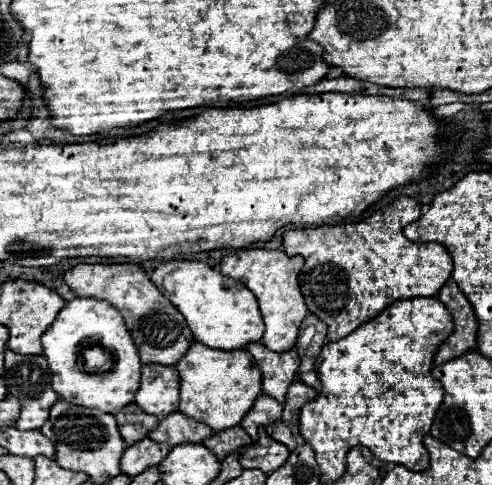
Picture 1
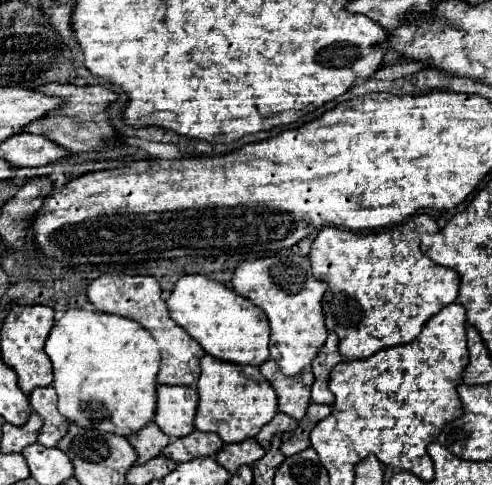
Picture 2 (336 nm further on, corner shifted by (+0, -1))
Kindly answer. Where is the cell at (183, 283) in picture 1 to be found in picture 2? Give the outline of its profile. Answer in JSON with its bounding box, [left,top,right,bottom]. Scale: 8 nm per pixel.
[168,274,268,366]

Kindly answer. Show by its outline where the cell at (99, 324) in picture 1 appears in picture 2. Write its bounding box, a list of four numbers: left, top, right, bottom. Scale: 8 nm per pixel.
[46,308,160,438]

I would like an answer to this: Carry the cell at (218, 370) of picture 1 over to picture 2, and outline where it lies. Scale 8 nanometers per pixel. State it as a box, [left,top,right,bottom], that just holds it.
[194,356,278,444]

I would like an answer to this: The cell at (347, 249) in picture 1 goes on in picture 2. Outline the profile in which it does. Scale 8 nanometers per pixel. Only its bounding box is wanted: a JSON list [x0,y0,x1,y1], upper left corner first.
[310,214,460,360]

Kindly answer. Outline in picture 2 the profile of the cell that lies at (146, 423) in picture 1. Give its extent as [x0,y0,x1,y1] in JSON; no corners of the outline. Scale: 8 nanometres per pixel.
[128,422,170,464]

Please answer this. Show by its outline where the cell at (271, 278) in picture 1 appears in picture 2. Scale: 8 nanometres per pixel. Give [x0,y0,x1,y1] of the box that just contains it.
[232,254,328,376]

